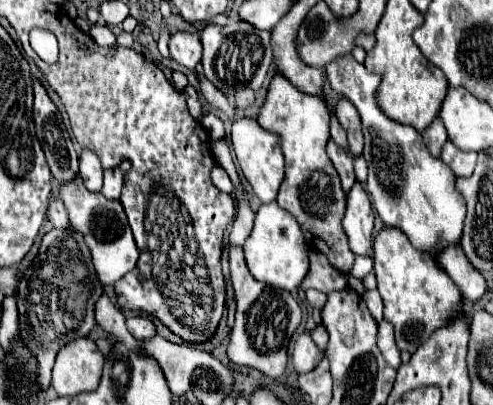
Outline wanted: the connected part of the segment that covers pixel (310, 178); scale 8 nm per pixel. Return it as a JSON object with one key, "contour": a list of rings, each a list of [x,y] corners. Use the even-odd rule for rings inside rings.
{"contour":[[[274,72],[268,94],[258,114],[258,124],[264,130],[278,132],[282,138],[282,152],[286,158],[286,178],[278,192],[278,204],[288,210],[300,224],[306,242],[320,250],[328,262],[348,274],[354,264],[354,252],[342,228],[342,214],[346,208],[346,194],[340,178],[326,156],[326,142],[330,138],[330,110],[320,94],[306,94],[298,90],[286,76]]]}

